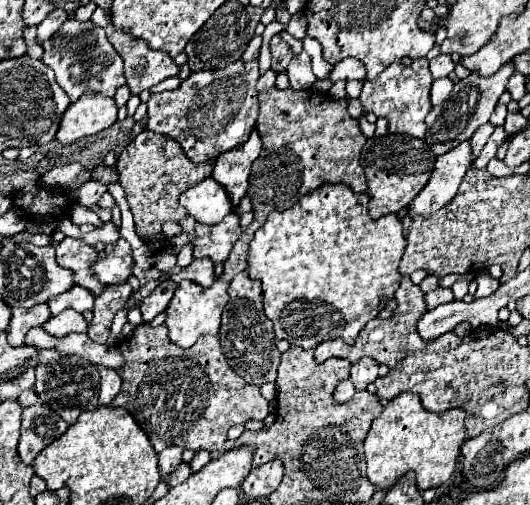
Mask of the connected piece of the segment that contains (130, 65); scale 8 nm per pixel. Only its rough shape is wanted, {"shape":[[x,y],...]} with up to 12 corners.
{"shape":[[107,25],[133,95],[179,73],[167,53]]}

